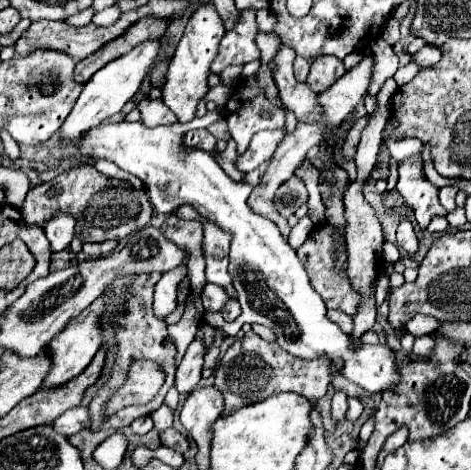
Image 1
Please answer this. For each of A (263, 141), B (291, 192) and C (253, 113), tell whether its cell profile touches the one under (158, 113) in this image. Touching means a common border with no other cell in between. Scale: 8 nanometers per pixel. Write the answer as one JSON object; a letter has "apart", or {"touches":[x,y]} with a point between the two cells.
{"A":"apart","B":"apart","C":"apart"}

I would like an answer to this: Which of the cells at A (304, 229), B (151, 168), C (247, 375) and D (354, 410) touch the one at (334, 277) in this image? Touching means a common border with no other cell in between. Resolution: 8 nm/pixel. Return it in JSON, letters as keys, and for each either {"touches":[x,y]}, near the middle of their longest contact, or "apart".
{"A":{"touches":[306,238]},"B":{"touches":[320,295]},"C":"apart","D":"apart"}

